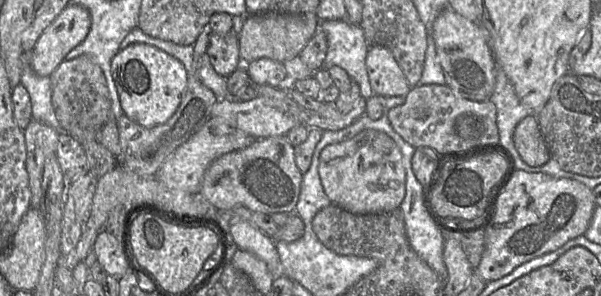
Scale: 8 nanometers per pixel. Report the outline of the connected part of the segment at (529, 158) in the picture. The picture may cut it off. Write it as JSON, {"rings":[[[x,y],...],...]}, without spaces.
{"rings":[[[534,114],[526,116],[516,125],[513,141],[522,160],[531,167],[542,166],[551,158]]]}

